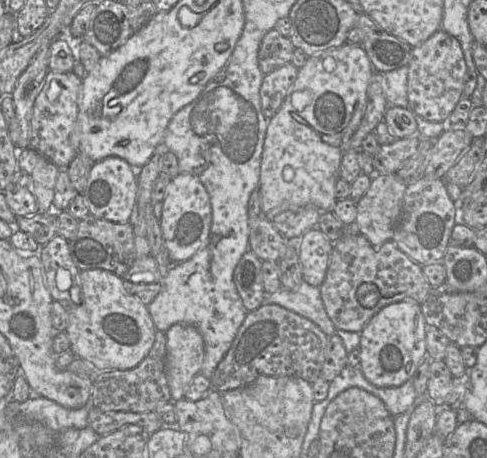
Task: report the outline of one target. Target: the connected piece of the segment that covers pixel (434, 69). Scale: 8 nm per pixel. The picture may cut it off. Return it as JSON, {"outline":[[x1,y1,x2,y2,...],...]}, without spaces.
{"outline":[[439,29,424,43,412,48,407,66,408,109,427,121,446,120,463,97,467,65,460,42]]}

